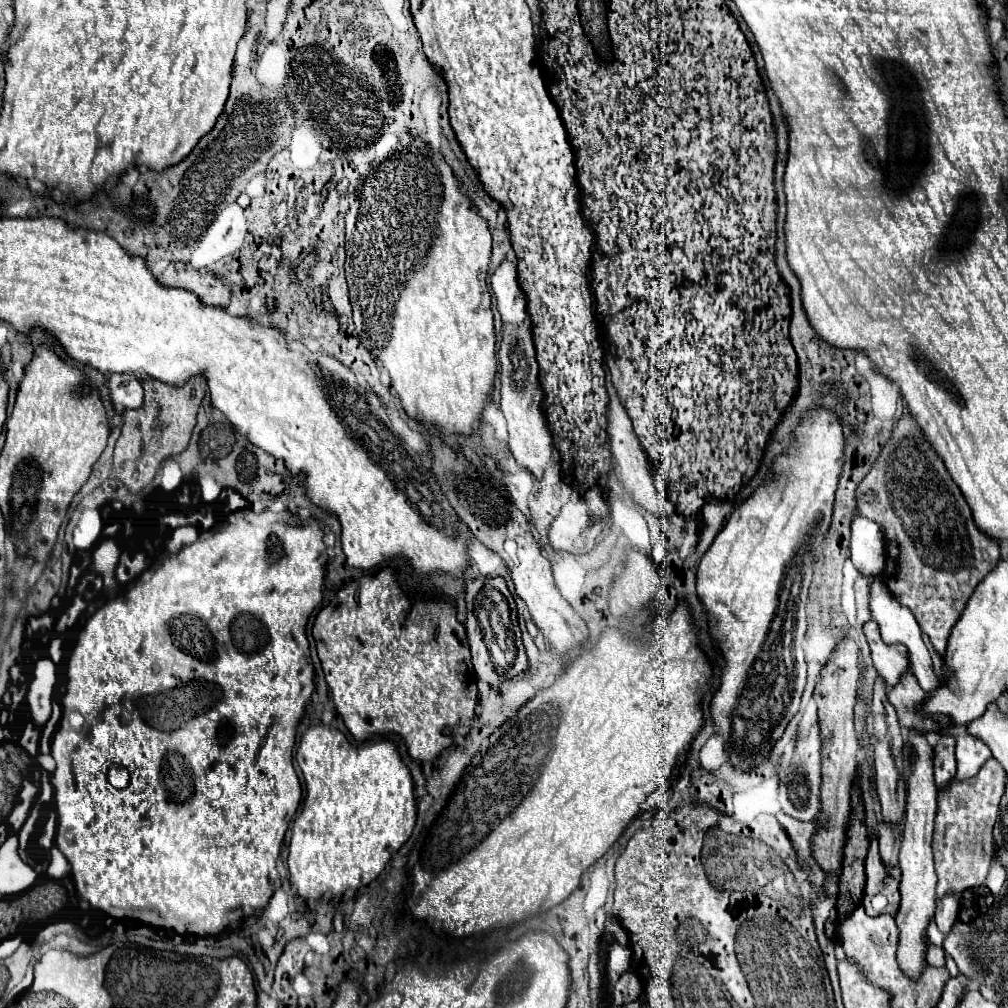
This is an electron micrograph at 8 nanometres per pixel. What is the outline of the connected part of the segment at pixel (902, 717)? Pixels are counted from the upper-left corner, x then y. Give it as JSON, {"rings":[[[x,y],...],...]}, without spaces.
{"rings":[[[911,673],[903,675],[901,681],[889,691],[889,703],[895,707],[897,715],[899,715],[899,723],[901,723],[901,731],[903,737],[907,737],[909,729],[917,729],[917,731],[947,731],[951,727],[951,719],[949,717],[935,717],[935,719],[921,719],[921,715],[917,713],[917,709],[923,705],[925,701],[925,691],[919,687],[919,683],[915,681],[915,677]]]}

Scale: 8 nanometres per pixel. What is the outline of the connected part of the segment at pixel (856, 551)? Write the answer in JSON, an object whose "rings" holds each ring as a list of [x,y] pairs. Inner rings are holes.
{"rings":[[[855,517],[851,527],[851,561],[867,577],[879,577],[883,573],[885,541],[877,523]]]}

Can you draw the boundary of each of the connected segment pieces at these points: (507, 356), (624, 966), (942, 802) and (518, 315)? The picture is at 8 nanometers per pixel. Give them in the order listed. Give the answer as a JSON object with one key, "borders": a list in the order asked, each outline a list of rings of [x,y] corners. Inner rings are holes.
{"borders":[[[[525,319],[523,325],[503,325],[501,347],[501,409],[509,427],[509,449],[519,465],[527,467],[535,477],[541,477],[553,451],[553,437],[547,429],[547,419],[543,413],[543,389],[539,383],[539,365],[535,359],[531,321]]],[[[611,943],[607,947],[607,957],[609,957],[609,967],[615,971],[615,973],[625,973],[629,969],[629,957],[631,957],[631,951],[621,947],[619,943]]],[[[989,759],[981,771],[967,781],[953,779],[951,785],[939,791],[939,811],[933,833],[933,861],[937,869],[937,897],[945,893],[961,893],[969,885],[983,885],[991,859],[995,855],[993,825],[999,813],[999,799],[1005,791],[1007,775],[997,759]]],[[[503,259],[501,265],[491,273],[489,281],[497,297],[497,309],[503,317],[503,323],[521,323],[527,317],[527,301],[517,281],[515,263]]]]}

